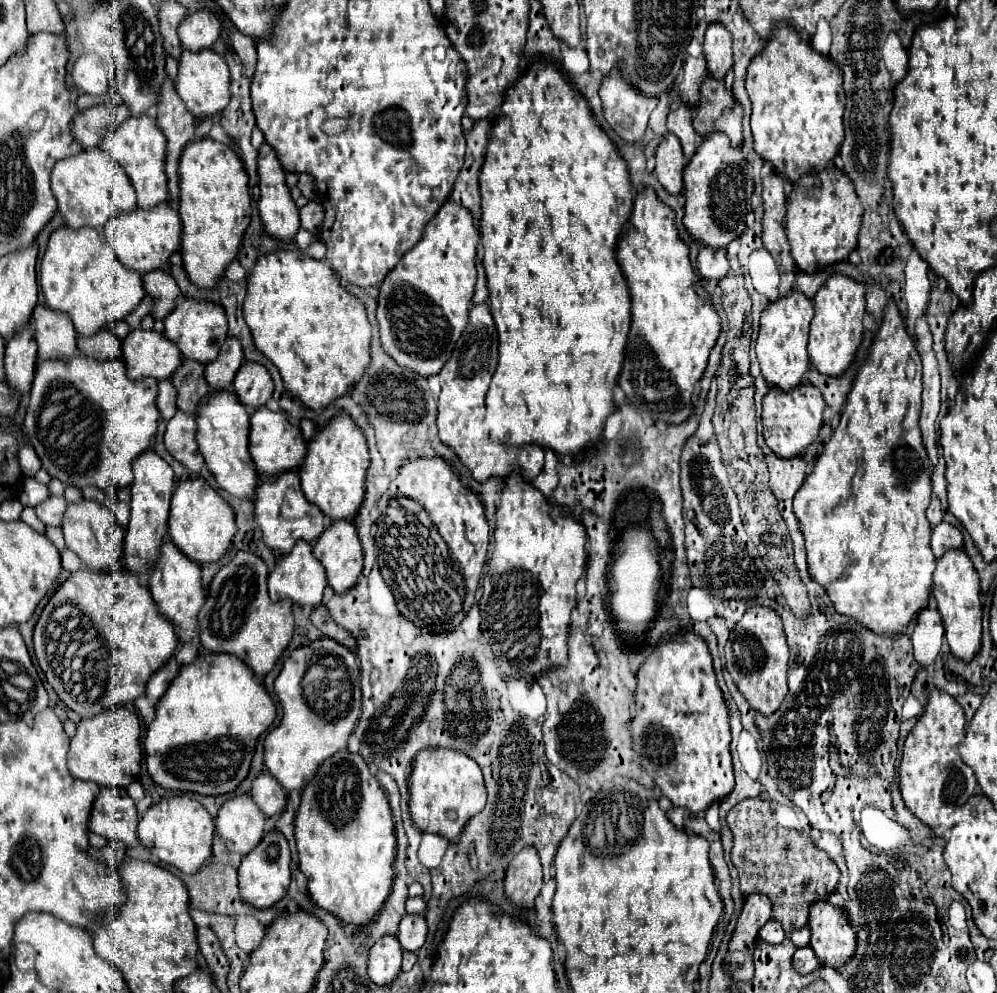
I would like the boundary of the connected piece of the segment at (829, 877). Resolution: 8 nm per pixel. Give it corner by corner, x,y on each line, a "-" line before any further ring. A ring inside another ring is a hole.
747,798
731,808
727,814
727,826
733,834
731,862
739,872
741,892
765,894
773,904
771,918
783,924
787,936
807,926
809,908
819,900
827,900
829,894
835,892
839,884
839,868
825,852
815,848
805,834
777,826
771,818
769,802
763,802
761,798

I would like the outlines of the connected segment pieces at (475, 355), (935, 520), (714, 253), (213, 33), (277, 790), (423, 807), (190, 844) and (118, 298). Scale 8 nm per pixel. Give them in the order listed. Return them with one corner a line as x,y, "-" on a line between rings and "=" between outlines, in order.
475,304
469,310
469,322
463,332
453,356
439,372
441,376
441,394
437,400
439,416
437,416
437,428
439,438
447,446
455,450
455,454
461,458
461,462
471,470
473,478
479,482
485,482
491,476
505,478
509,472
519,472
525,480
533,480
541,468
543,468
543,448
537,444
525,444
517,448
509,448
501,442
495,442
485,430
483,430
483,418
485,418
485,394
489,388
489,382
493,378
493,372
497,368
497,328
489,306
487,304
=
935,494
932,495
931,504
929,504
929,508
927,508
927,520
929,520
932,530
939,526
941,520
943,520
943,516
941,516
941,503
937,500
=
701,248
697,256
697,270
703,278
713,280
715,284
729,272
729,262
725,258
725,250
=
197,10
179,24
179,38
183,48
189,50
201,50
201,48
211,48
211,44
219,38
221,34
221,24
217,16
209,10
=
261,772
251,784
251,798
265,816
277,816
287,804
287,792
269,772
=
427,748
417,754
409,776
409,812
421,832
433,832
453,842
467,820
483,810
485,802
481,768
467,754
451,748
=
185,794
163,798
161,802
153,804
143,812
137,826
137,834
143,846
147,846
157,860
177,866
185,874
197,872
197,868
209,860
213,830
213,818
207,814
207,810
195,798
=
61,226
51,234
41,262
39,284
47,306
67,312
81,336
91,336
103,326
123,320
145,296
141,274
125,268
117,260
107,236
93,228
75,230

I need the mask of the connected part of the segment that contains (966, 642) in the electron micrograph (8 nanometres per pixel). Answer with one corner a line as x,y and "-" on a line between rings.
947,550
933,572
933,596
937,610
943,618
945,638
951,654
969,662
981,648
981,600
979,600
979,576
971,564
971,558
963,550

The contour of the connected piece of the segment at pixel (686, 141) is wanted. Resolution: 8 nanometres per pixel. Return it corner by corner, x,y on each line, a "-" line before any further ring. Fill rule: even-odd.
683,104
667,118
667,130
681,140
685,160
691,160
691,156
697,152
697,138
699,138
691,126
691,114
693,114
691,108

